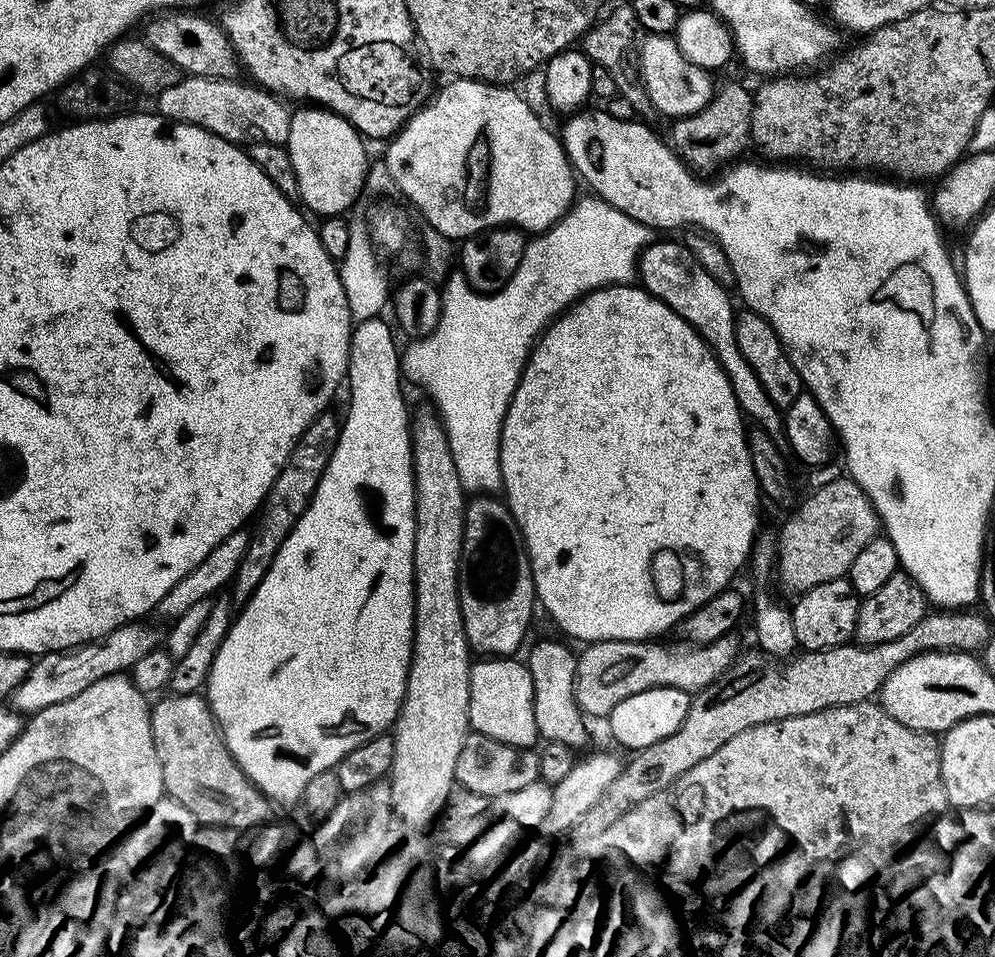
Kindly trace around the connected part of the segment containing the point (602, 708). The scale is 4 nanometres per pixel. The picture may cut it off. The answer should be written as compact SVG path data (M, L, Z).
M731 635L718 638L709 644L667 648L660 642L648 640L597 640L576 658L576 706L585 717L606 718L626 698L642 694L642 690L677 688L689 694L701 692L714 682L737 658L738 647Z

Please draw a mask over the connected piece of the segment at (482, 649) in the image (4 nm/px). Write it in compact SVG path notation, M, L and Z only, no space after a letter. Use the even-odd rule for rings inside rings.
M492 494L473 495L464 509L460 605L468 646L473 653L480 652L476 654L483 654L488 658L512 658L517 655L516 651L524 640L524 631L532 620L532 611L537 611L538 608L534 574L530 566L528 547L524 545L524 535L520 532L520 527L517 526L512 513L508 511L507 503Z

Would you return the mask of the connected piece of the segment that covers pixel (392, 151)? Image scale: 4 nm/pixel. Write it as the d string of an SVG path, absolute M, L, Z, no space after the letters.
M456 78L448 83L452 84L446 85L445 88L437 94L437 96L435 93L435 95L433 95L431 99L429 99L428 103L425 104L419 112L413 114L413 116L411 116L410 119L404 123L403 128L401 128L395 136L391 137L391 139L387 141L386 147L388 147L388 149L386 149L384 152L384 157L382 157L382 163L388 173L389 181L391 181L391 183L395 185L395 187L397 184L397 186L400 187L401 194L404 195L405 198L408 199L409 202L412 203L413 206L416 207L417 210L420 211L426 219L428 219L427 227L431 229L431 231L440 232L453 242L463 242L467 240L469 236L473 236L474 234L478 234L479 232L484 232L487 228L503 228L505 226L511 226L513 228L519 228L528 234L539 234L544 232L547 228L552 228L557 222L560 221L561 218L563 218L566 213L568 213L569 208L572 207L574 201L577 199L578 196L578 193L576 193L576 180L578 184L578 176L577 173L574 171L574 166L571 164L571 162L569 162L568 156L566 155L566 153L564 153L564 146L561 137L557 135L557 133L555 136L555 134L552 133L551 130L548 129L547 126L544 125L538 117L536 117L535 110L532 109L531 106L528 105L527 102L524 101L523 98L515 92L515 87L501 86L499 84L485 82L482 80L477 80L475 78Z

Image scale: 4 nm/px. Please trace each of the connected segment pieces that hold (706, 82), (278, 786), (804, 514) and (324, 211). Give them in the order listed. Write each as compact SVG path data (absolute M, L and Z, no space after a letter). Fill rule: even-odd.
M645 35L638 44L638 67L640 81L644 83L644 89L652 102L653 109L668 116L667 118L693 116L712 101L713 73L707 68L694 66L694 62L687 60L671 35Z
M371 318L361 320L353 327L352 337L350 338L350 350L348 351L348 375L346 377L346 388L352 391L352 401L348 404L348 417L343 417L340 426L340 437L338 438L338 446L334 446L334 454L329 458L326 470L322 474L322 478L318 482L316 492L312 496L312 500L308 504L308 509L302 514L302 518L298 518L298 522L294 526L294 530L290 530L290 534L286 538L286 542L282 542L282 550L278 550L278 558L274 558L274 566L270 566L270 570L266 574L266 578L262 578L262 582L258 586L258 590L248 600L247 604L239 609L238 615L233 619L232 628L228 632L228 637L222 642L222 646L218 650L218 654L214 658L214 666L208 675L208 683L206 685L206 699L210 710L216 719L216 725L220 727L220 733L224 739L225 746L230 750L230 754L234 758L234 762L246 774L246 778L250 778L250 782L254 782L254 786L263 796L267 796L272 801L273 805L280 804L297 804L299 805L304 799L304 791L310 778L316 774L320 774L328 769L335 769L337 762L342 758L346 758L346 754L350 754L350 750L354 750L358 746L362 746L367 740L373 740L376 736L383 736L396 723L396 715L400 712L400 707L404 701L406 694L406 682L408 681L408 667L412 661L412 631L414 630L414 530L416 529L416 487L414 486L414 474L412 473L412 449L410 447L410 415L408 416L408 408L404 405L404 396L400 393L400 384L402 385L402 377L400 365L398 363L398 346L392 341L393 325L387 324L379 318Z
M847 475L826 481L813 496L803 500L787 513L788 521L778 528L776 542L778 576L780 572L781 582L795 594L809 592L822 582L845 579L854 558L882 528L872 499Z
M319 106L297 108L300 109L295 109L286 147L290 162L294 162L294 174L298 174L299 203L309 213L317 212L320 218L344 216L366 188L370 159L366 153L356 152L362 137L352 123L336 112Z

